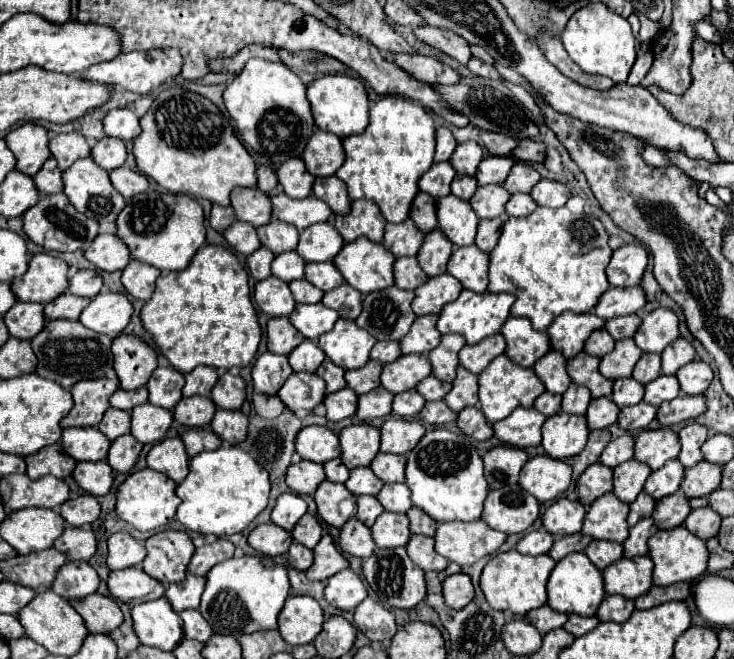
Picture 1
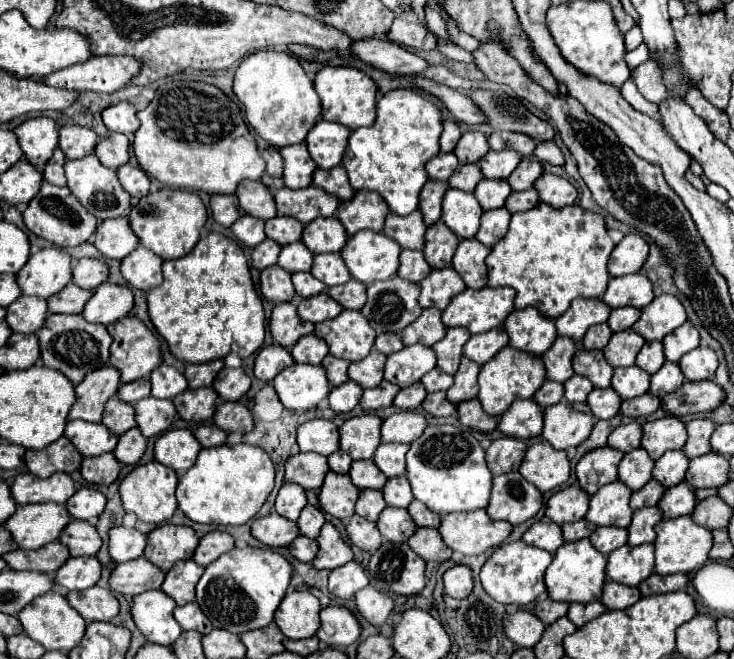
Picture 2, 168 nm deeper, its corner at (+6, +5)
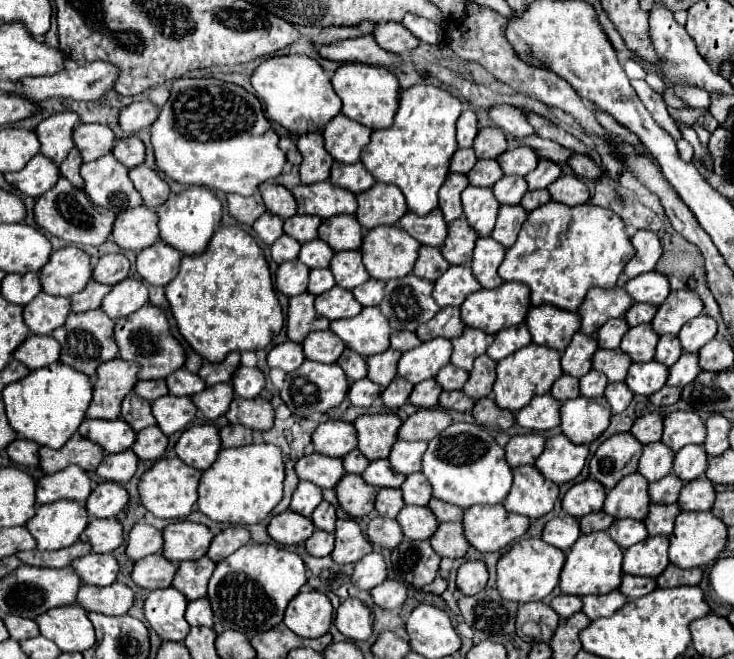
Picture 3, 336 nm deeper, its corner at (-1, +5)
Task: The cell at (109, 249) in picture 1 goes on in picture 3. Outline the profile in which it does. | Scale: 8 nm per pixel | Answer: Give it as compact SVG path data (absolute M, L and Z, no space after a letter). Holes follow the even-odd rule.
M145 206L131 208L121 212L115 218L113 240L123 250L143 250L157 242L159 228L155 226L155 212L147 210ZM123 244L143 244L143 246L123 246Z

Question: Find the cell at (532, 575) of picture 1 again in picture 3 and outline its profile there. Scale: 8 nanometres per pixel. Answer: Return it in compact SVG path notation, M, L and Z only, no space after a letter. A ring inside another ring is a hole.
M519 540L497 562L497 592L513 602L543 600L559 582L559 572L565 564L565 554L543 540Z

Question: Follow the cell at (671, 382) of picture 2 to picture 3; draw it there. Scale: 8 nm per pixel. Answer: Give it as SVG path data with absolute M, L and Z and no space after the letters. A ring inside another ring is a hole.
M681 354L681 358L669 368L669 378L667 378L667 386L677 386L683 388L685 384L693 382L693 378L701 372L699 364L697 364L697 354Z

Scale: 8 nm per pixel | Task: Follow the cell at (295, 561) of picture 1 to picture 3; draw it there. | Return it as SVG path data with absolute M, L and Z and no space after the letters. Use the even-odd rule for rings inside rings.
M315 530L307 542L305 542L305 548L311 556L315 558L323 558L323 556L329 556L331 550L333 550L333 544L335 544L335 536L333 532L323 532L323 530Z

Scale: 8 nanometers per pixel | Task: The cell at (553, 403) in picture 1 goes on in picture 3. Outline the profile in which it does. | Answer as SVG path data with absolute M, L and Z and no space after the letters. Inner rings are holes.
M563 374L563 376L553 384L553 388L551 388L549 394L551 394L555 400L559 400L559 402L571 400L571 398L579 396L579 380L577 380L577 378L569 378L569 376Z

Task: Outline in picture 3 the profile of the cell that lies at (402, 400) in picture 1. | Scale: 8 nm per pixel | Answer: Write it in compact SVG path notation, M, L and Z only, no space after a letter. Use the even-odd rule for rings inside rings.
M431 378L417 384L409 396L409 404L417 408L437 408L437 398L441 394L441 386Z

